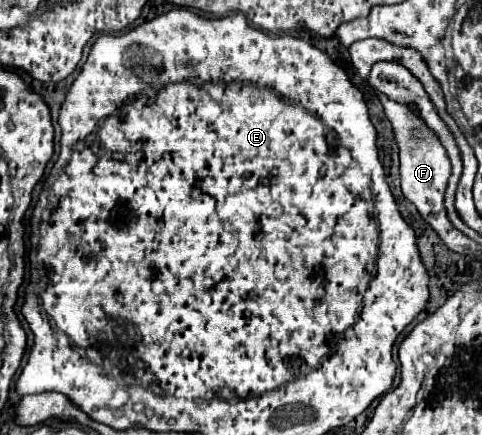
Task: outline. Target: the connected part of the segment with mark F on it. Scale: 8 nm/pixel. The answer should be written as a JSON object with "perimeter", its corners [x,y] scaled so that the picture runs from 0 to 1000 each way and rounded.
{"perimeter":[[[784,216],[797,257],[805,267],[805,276],[813,280],[813,294],[822,303],[822,322],[830,336],[830,409],[834,409],[834,441],[838,451],[867,478],[867,487],[876,492],[876,501],[909,533],[909,543],[967,543],[954,529],[946,529],[934,510],[934,501],[925,497],[925,478],[921,478],[921,441],[929,428],[929,409],[934,409],[934,363],[921,345],[917,331],[909,331],[909,322],[888,308],[888,303],[867,303],[867,280],[846,262],[846,253],[838,244],[830,244],[826,234],[801,230],[801,221]]]}

